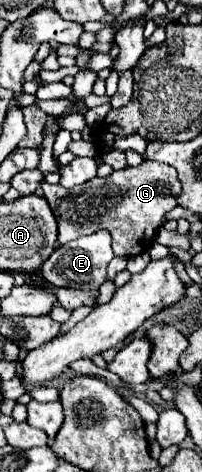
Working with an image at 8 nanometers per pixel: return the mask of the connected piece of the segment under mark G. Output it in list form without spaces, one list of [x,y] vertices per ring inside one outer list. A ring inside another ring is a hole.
[[[143,161],[139,167],[113,171],[109,177],[95,177],[71,191],[49,183],[43,183],[41,191],[57,219],[59,245],[67,245],[77,237],[105,229],[113,237],[113,253],[117,257],[135,257],[149,249],[157,229],[163,225],[165,213],[177,207],[181,183],[175,167],[157,161]]]

